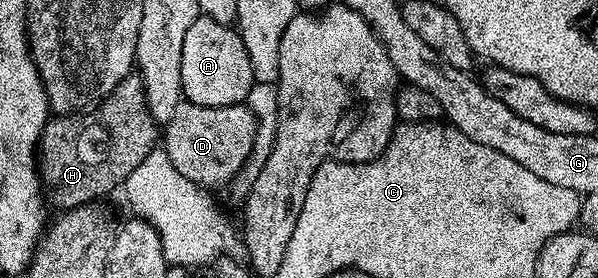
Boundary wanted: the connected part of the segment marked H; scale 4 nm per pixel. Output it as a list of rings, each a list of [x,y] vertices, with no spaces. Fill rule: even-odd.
[[[129,76],[117,84],[117,88],[110,96],[104,98],[97,107],[99,113],[99,126],[103,129],[103,143],[94,146],[91,143],[91,114],[80,113],[78,116],[65,114],[62,116],[48,117],[43,135],[39,138],[37,151],[37,169],[41,183],[42,193],[46,201],[56,206],[56,211],[72,210],[78,206],[85,206],[99,200],[102,194],[110,190],[117,191],[124,185],[131,172],[157,146],[157,123],[147,111],[147,97],[143,91],[143,83],[138,77]]]

